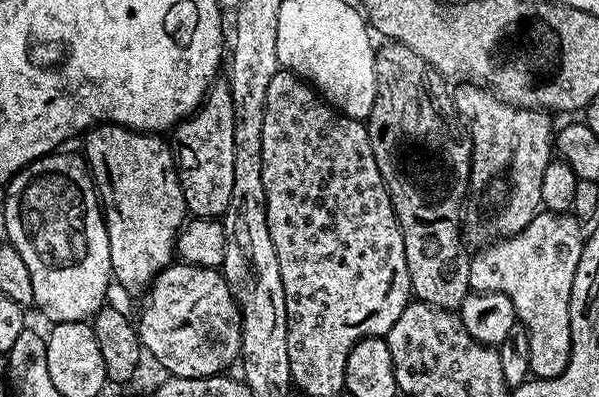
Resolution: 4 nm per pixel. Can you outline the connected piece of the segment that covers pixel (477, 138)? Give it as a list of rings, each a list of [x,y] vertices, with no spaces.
[[[464,82],[457,88],[456,110],[466,121],[472,141],[471,203],[480,207],[493,237],[512,236],[521,232],[541,207],[542,174],[554,154],[553,117],[544,110],[517,110],[478,84]]]

